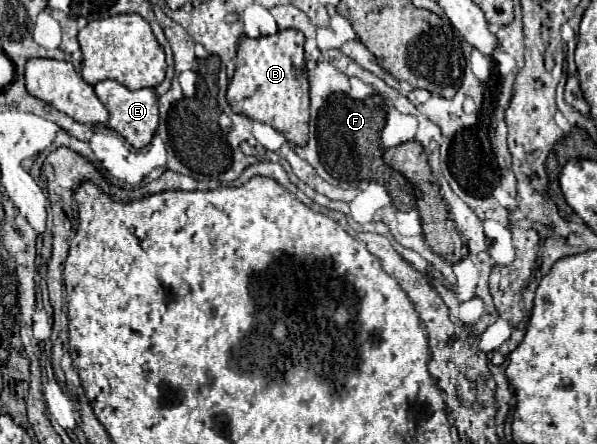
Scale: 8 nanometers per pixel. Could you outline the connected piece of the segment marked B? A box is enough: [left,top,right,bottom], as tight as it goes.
[226,29,310,147]

